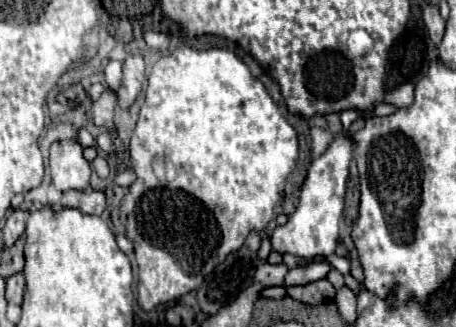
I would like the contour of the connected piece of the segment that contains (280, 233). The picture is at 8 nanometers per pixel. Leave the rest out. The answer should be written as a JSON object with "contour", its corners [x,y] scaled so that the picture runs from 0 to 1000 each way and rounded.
{"contour":[[[748,404],[708,477],[686,489],[678,508],[673,544],[660,575],[660,606],[651,642],[634,661],[625,691],[607,691],[594,716],[594,752],[612,777],[647,777],[669,789],[708,789],[721,813],[743,826],[748,838],[765,832],[765,795],[743,789],[735,777],[735,752],[743,734],[743,667],[752,648],[757,612],[757,550],[765,532],[765,495],[774,477],[774,434],[757,404]]]}

